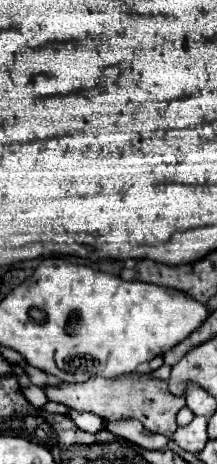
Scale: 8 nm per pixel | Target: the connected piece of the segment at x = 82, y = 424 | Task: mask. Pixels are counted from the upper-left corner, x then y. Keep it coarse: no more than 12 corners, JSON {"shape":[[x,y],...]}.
{"shape":[[72,410],[68,416],[84,432],[106,426],[100,416]]}

